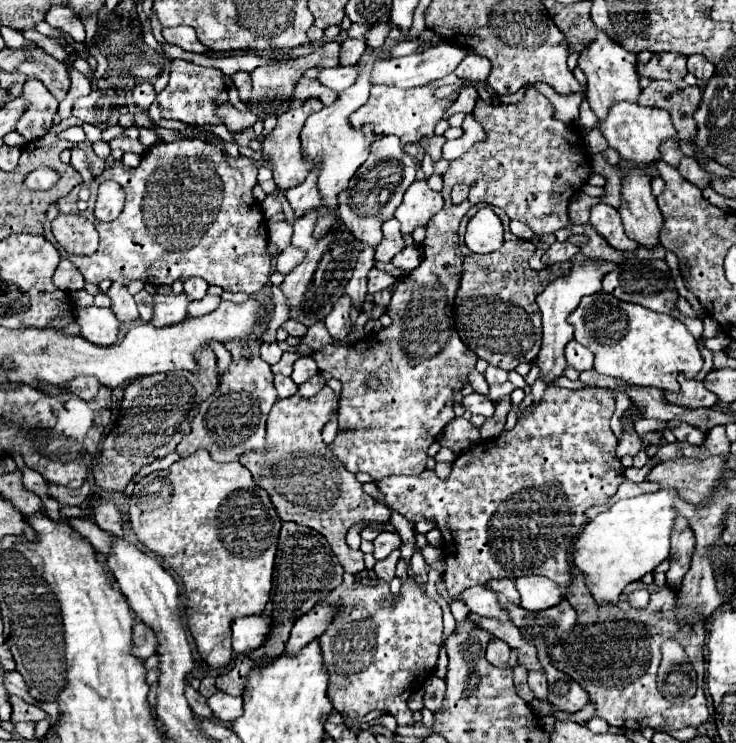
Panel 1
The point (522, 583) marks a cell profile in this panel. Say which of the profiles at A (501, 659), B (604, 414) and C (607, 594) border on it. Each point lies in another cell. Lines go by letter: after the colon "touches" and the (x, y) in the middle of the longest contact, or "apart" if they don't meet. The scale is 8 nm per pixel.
A: apart
B: touches (541, 575)
C: apart

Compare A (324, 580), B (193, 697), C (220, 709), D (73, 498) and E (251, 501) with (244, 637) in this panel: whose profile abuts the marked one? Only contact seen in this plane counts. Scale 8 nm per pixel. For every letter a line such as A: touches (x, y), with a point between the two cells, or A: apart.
A: touches (267, 636)
B: apart
C: apart
D: apart
E: touches (231, 624)

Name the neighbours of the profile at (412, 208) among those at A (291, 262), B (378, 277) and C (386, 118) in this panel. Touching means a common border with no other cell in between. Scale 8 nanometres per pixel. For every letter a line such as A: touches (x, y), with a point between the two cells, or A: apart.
A: apart
B: apart
C: apart

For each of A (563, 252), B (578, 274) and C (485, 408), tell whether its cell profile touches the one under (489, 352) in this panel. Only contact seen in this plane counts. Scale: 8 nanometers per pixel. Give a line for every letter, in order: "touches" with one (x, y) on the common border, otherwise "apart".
A: touches (557, 263)
B: touches (540, 311)
C: apart

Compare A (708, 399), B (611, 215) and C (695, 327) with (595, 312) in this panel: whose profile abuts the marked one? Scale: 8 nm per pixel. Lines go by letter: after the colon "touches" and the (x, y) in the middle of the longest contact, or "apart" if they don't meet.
A: touches (679, 383)
B: apart
C: touches (685, 326)

